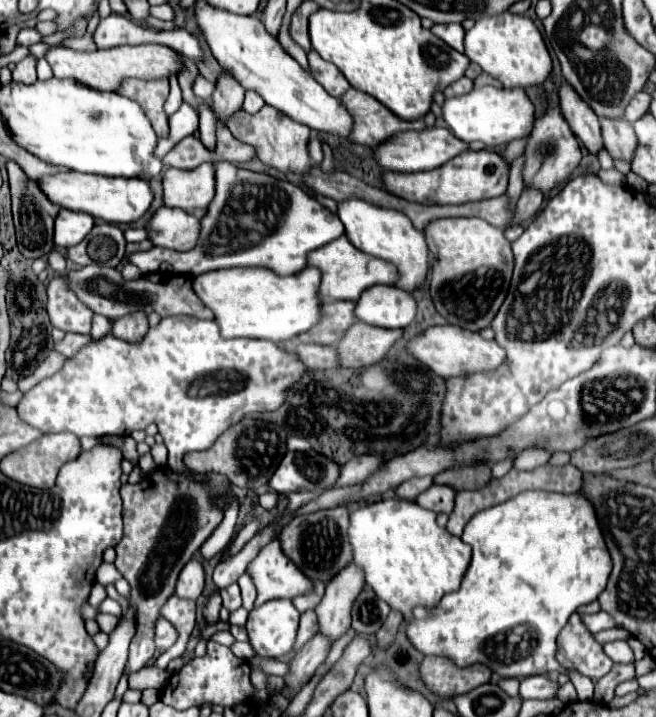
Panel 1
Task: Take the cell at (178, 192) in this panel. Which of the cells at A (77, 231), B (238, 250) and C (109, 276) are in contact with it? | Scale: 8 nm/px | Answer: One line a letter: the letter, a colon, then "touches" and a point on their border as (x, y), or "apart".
A: apart
B: touches (214, 194)
C: apart

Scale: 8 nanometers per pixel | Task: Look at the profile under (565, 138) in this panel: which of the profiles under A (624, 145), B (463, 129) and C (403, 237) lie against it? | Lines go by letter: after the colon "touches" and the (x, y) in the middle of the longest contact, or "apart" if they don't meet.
A: apart
B: touches (532, 127)
C: apart

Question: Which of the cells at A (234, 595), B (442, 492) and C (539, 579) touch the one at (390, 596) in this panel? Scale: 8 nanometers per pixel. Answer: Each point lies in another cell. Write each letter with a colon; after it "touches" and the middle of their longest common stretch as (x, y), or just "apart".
A: apart
B: touches (426, 508)
C: touches (451, 591)

